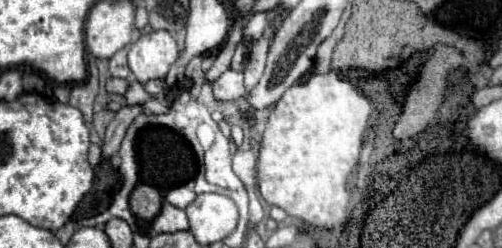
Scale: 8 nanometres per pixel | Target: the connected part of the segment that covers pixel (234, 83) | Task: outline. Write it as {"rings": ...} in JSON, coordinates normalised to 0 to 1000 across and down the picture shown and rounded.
{"rings":[[[448,286],[428,335],[424,335],[428,399],[436,407],[464,407],[488,383],[488,351],[480,335],[480,302],[468,286]]]}

